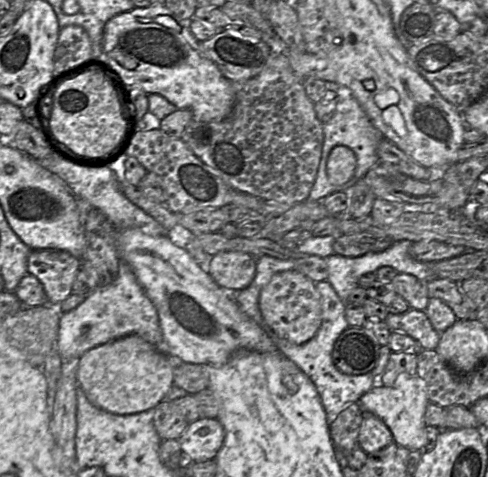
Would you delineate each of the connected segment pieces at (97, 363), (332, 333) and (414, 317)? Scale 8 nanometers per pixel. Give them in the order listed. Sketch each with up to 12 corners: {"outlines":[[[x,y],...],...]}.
{"outlines":[[[139,335],[78,360],[77,385],[119,415],[154,409],[174,385]],[[315,282],[322,322],[304,344],[267,332],[278,351],[312,381],[328,426],[376,384],[332,361],[349,327],[332,285]],[[410,308],[388,314],[392,332],[415,339],[422,349],[436,349],[439,333],[426,311]]]}

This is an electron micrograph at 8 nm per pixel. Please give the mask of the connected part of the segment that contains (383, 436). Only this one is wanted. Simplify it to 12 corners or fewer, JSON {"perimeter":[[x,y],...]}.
{"perimeter":[[363,411],[358,445],[373,454],[394,442],[387,425]]}

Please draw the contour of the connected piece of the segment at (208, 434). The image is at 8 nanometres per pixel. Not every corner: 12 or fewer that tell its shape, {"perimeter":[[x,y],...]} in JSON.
{"perimeter":[[199,418],[178,441],[186,460],[215,460],[224,443],[217,418]]}

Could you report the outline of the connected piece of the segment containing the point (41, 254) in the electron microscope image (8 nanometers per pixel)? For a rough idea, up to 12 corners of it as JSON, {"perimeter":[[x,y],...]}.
{"perimeter":[[32,250],[27,274],[48,305],[72,292],[81,259],[65,251]]}

